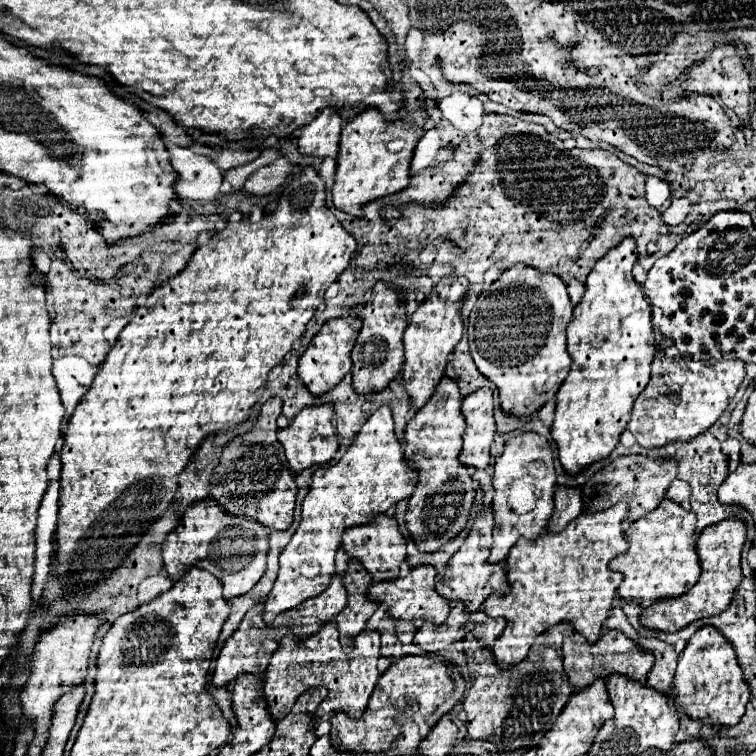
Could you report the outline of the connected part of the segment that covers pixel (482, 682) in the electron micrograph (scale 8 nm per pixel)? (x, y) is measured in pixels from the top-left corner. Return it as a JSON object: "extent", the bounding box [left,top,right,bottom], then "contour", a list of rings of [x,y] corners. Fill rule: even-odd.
{"extent":[464,624,572,752],"contour":[[[558,624],[550,628],[536,638],[528,658],[516,664],[516,668],[508,670],[500,670],[492,652],[484,652],[474,646],[474,638],[468,634],[464,640],[464,654],[472,682],[464,698],[464,710],[468,714],[466,738],[488,740],[496,744],[498,752],[536,748],[544,738],[544,732],[552,728],[558,714],[572,696],[568,676],[562,670],[562,640],[572,632],[572,624]]]}

